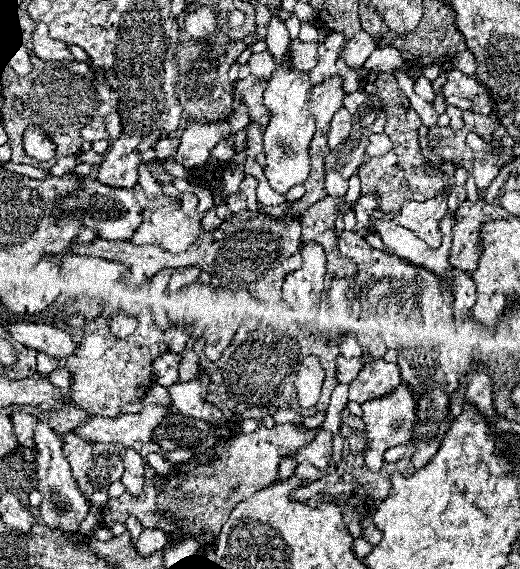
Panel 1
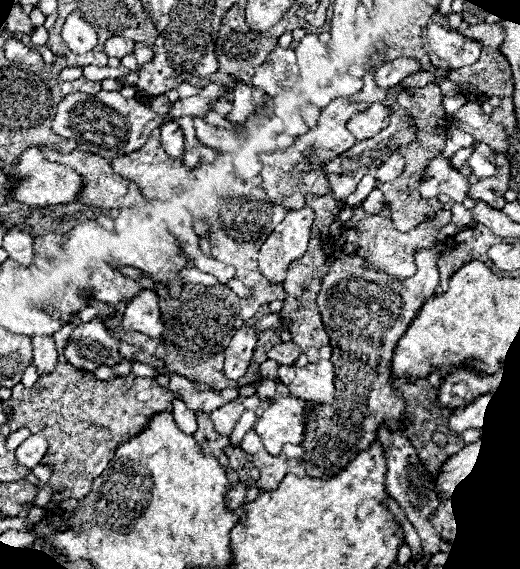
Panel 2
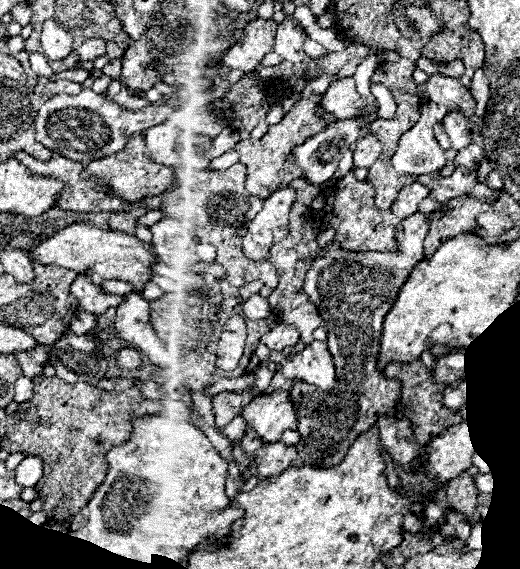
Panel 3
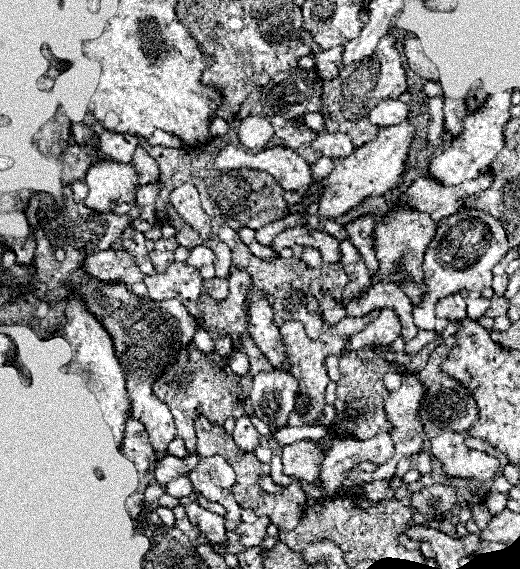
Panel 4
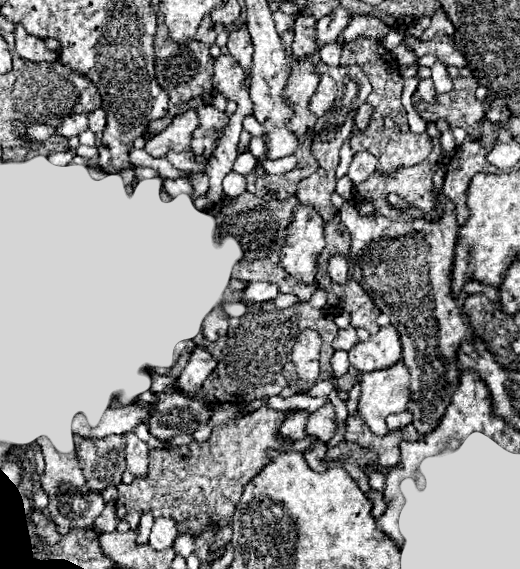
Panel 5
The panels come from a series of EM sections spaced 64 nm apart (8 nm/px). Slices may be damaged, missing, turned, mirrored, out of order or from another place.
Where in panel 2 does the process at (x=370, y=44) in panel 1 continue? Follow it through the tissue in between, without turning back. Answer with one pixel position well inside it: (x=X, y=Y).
(x=393, y=75)

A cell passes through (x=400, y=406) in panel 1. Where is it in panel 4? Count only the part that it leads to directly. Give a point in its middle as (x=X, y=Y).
(x=110, y=182)

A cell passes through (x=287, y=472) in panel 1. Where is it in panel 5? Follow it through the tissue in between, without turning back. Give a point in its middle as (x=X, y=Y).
(x=294, y=423)

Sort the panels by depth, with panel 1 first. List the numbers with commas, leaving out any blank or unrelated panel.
1, 5, 2, 3, 4

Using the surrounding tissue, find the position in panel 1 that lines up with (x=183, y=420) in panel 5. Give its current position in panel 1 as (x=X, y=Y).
(x=177, y=435)

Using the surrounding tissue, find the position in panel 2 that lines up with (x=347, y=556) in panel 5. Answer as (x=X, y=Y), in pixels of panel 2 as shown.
(x=192, y=550)

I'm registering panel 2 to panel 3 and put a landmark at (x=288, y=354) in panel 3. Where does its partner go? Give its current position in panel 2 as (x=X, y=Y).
(x=292, y=368)

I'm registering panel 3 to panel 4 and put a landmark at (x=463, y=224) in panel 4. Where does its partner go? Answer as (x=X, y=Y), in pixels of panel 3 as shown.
(x=58, y=142)

